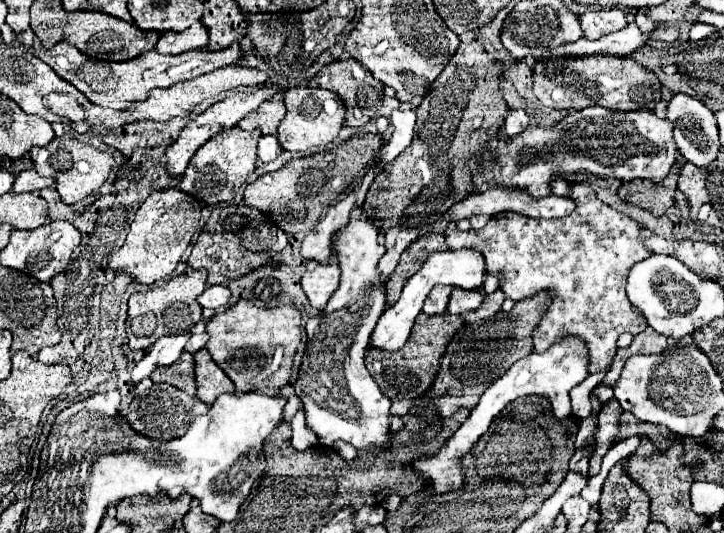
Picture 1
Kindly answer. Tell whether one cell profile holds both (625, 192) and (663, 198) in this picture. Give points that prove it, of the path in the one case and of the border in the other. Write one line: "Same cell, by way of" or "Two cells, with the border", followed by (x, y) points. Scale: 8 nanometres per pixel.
Same cell, by way of (645, 189)

